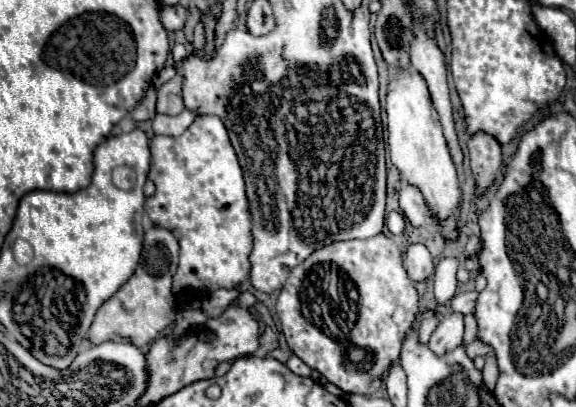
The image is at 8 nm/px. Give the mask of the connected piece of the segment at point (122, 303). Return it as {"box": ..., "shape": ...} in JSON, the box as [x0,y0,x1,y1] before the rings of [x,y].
{"box":[89,225,179,347],"shape":[[[151,225],[145,231],[143,241],[143,253],[139,259],[139,265],[135,273],[129,277],[127,283],[123,283],[117,293],[107,299],[89,329],[89,341],[91,343],[103,343],[103,341],[129,341],[135,347],[149,345],[167,325],[175,321],[175,295],[171,289],[171,277],[177,269],[177,255],[179,255],[179,243],[177,237],[159,225]]]}

